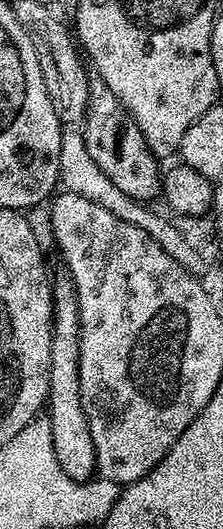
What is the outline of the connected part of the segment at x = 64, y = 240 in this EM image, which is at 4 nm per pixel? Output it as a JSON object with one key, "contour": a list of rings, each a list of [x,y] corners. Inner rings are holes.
{"contour":[[[73,191],[57,192],[50,203],[50,225],[66,263],[65,270],[75,285],[75,295],[78,297],[79,329],[84,328],[84,315],[96,315],[96,323],[100,323],[100,315],[112,307],[128,307],[128,303],[168,303],[164,299],[164,283],[172,283],[172,275],[180,271],[180,275],[187,275],[188,270],[174,261],[172,257],[144,229],[122,221],[108,209],[90,201],[88,197],[81,197]]]}

